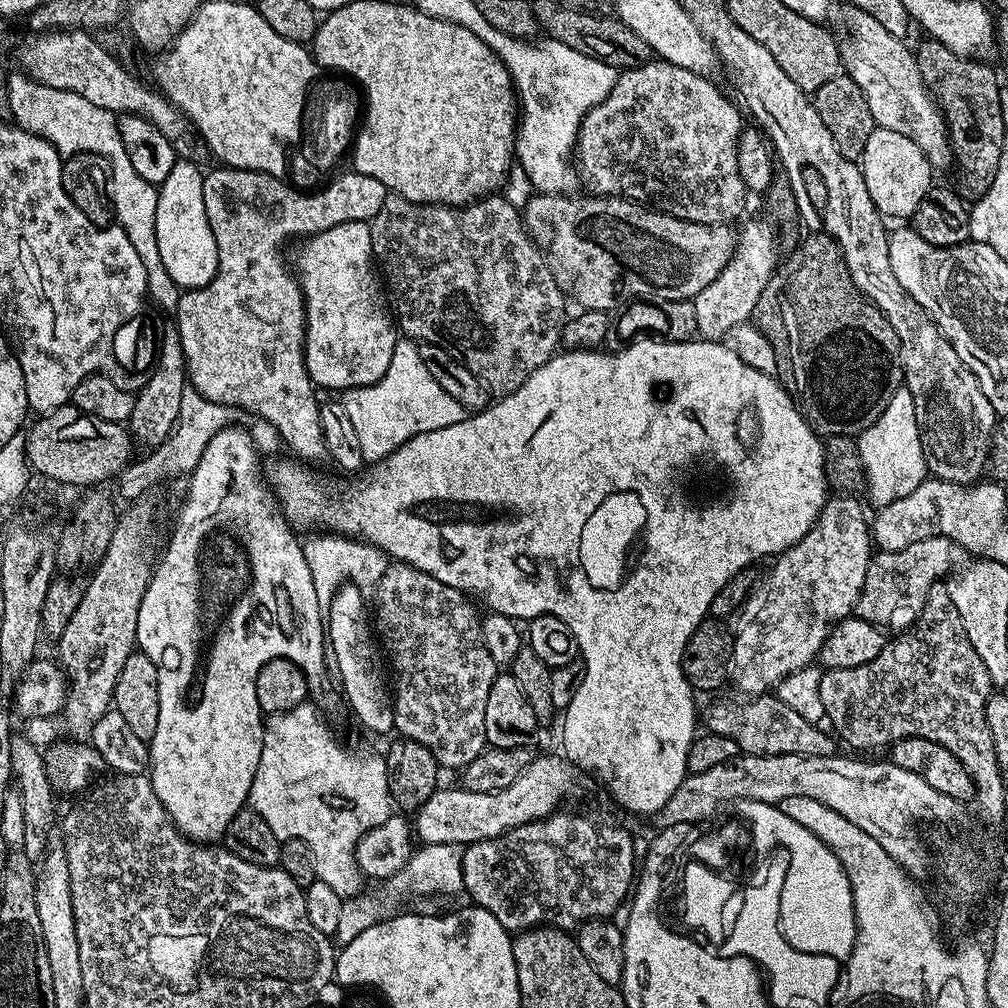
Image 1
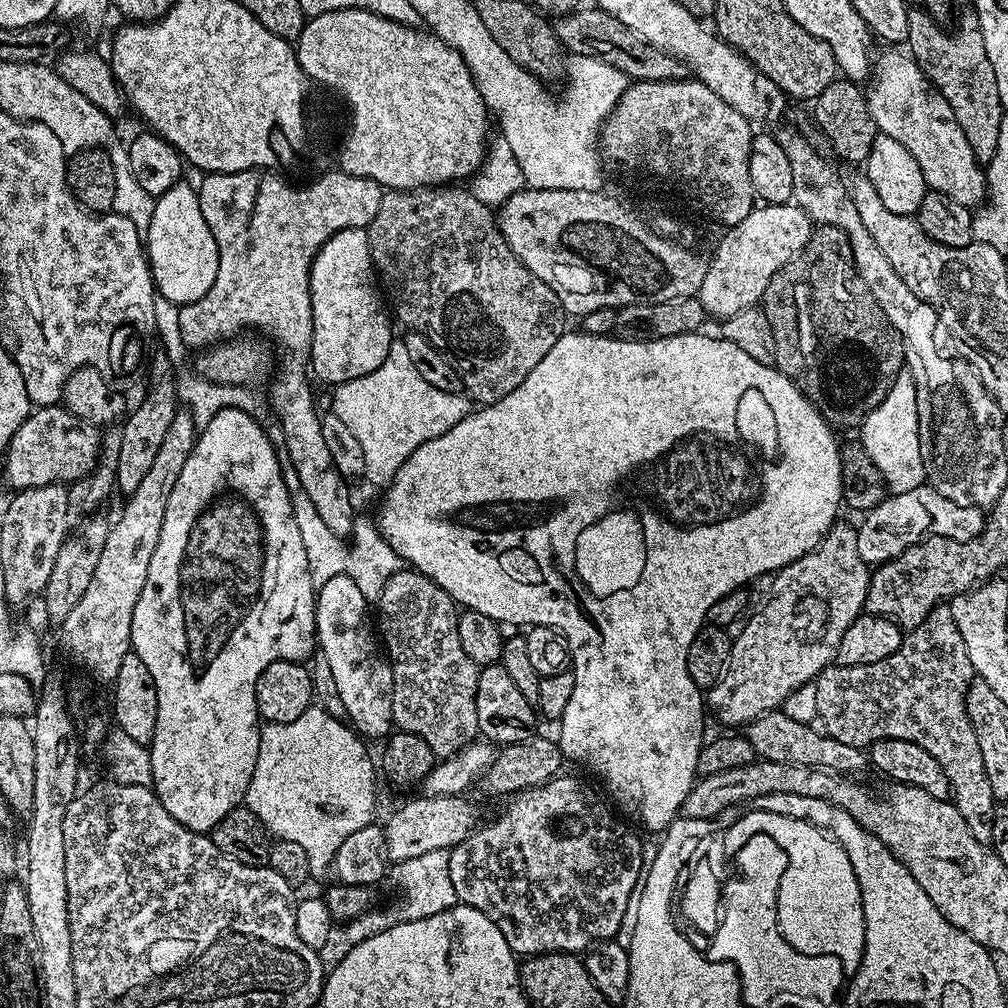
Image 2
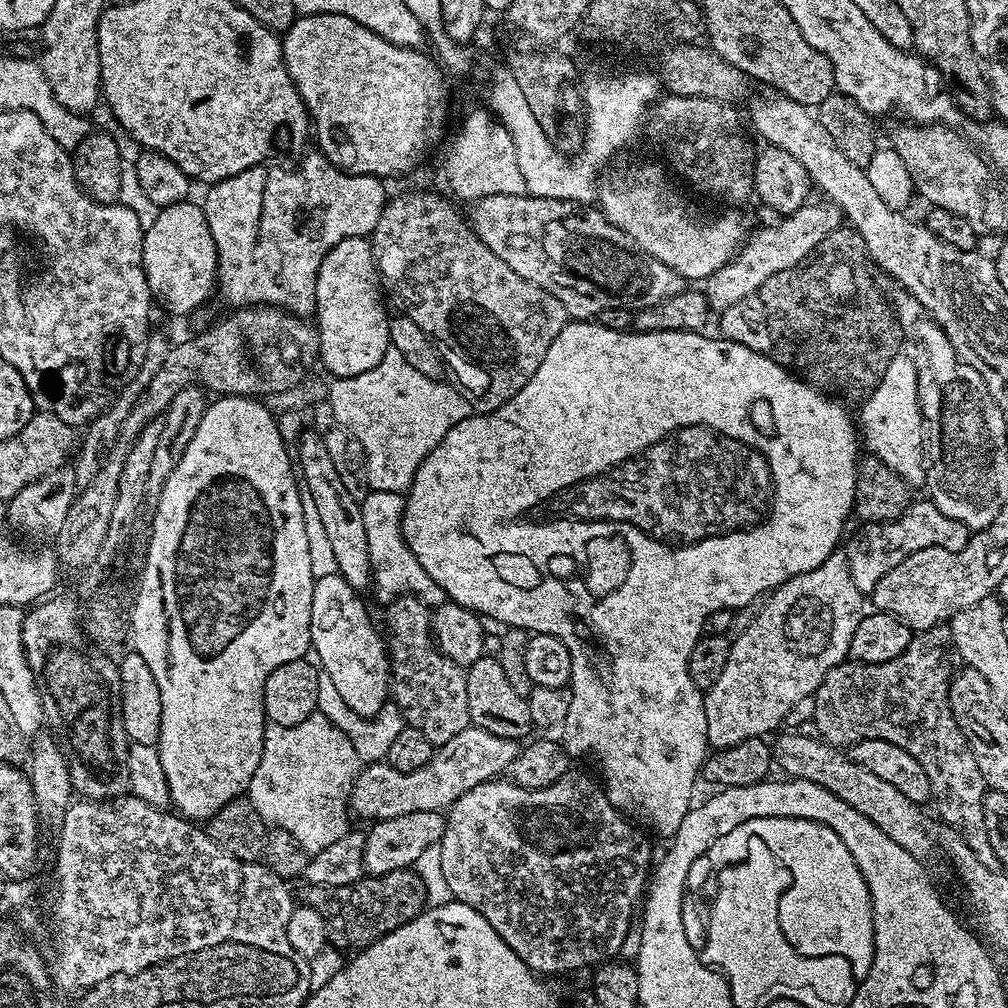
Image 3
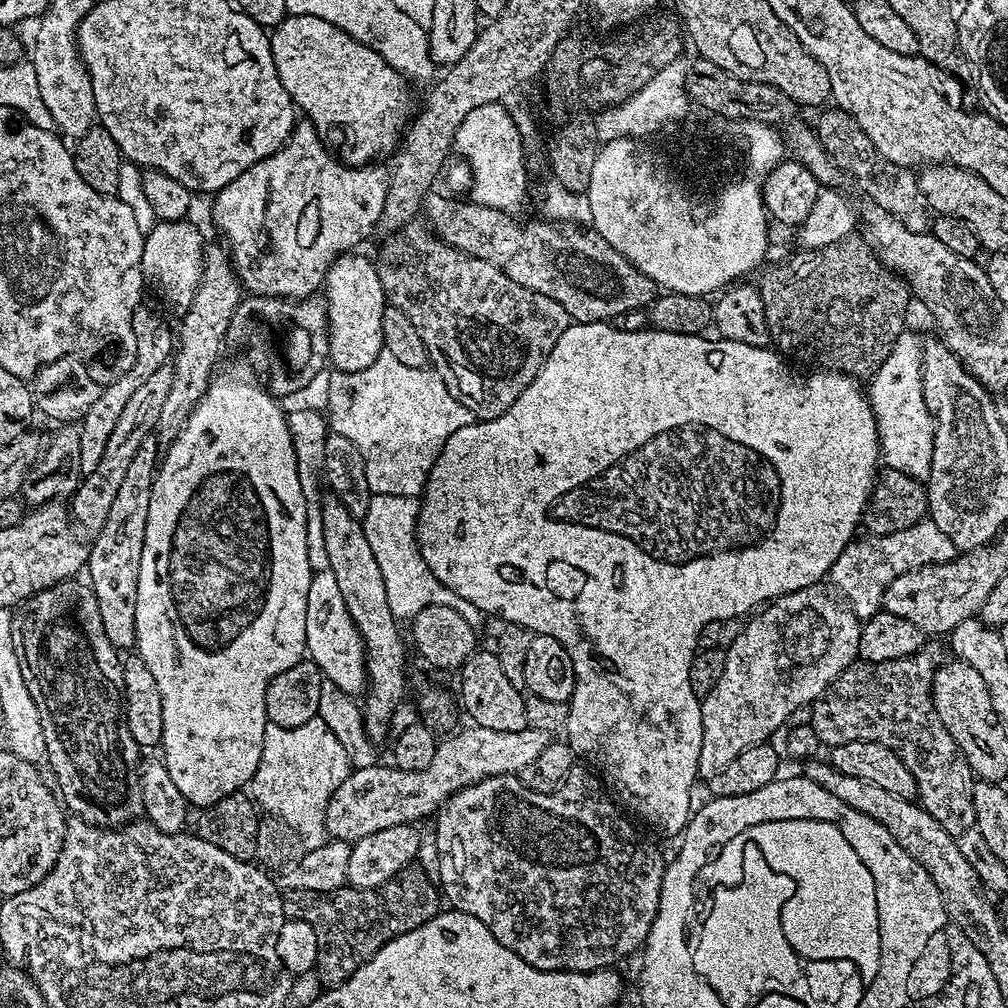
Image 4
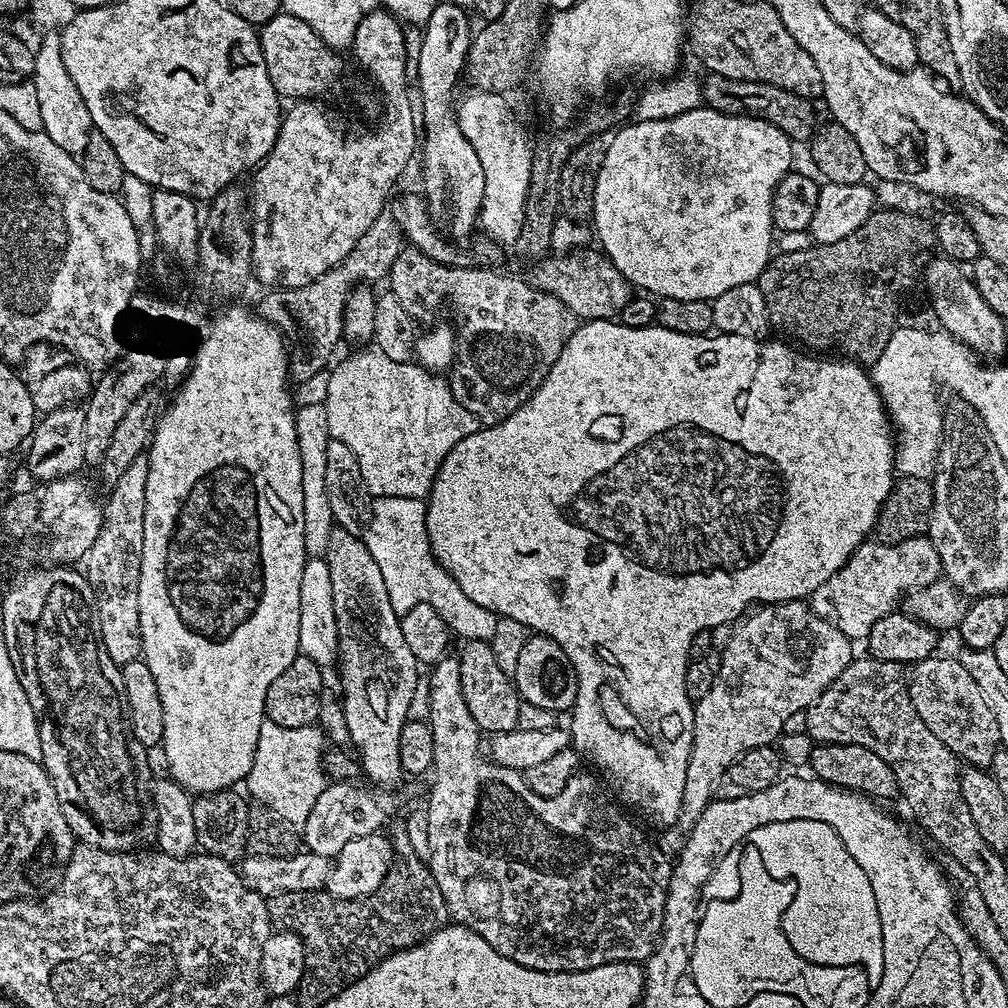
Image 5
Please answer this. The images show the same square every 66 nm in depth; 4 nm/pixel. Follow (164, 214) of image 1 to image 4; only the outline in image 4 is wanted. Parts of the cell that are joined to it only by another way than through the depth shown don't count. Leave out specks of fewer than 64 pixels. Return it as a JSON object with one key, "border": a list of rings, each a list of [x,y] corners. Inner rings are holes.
{"border":[[[190,220],[159,221],[146,235],[142,262],[145,283],[178,316],[192,304],[203,274],[206,240]]]}

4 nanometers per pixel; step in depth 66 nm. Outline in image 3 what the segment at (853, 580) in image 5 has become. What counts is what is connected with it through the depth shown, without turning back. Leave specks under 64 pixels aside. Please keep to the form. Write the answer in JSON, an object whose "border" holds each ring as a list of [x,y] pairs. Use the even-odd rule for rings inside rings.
{"border":[[[923,499],[917,504],[916,501],[909,503],[905,512],[888,524],[864,524],[861,532],[849,542],[846,547],[848,569],[854,578],[854,586],[858,586],[860,592],[871,594],[874,586],[878,586],[878,578],[882,578],[886,570],[894,570],[902,558],[918,550],[938,546],[956,552],[963,548],[964,541],[970,535],[969,529],[954,518],[946,518],[946,514],[942,514],[942,510],[938,510],[931,499]]]}

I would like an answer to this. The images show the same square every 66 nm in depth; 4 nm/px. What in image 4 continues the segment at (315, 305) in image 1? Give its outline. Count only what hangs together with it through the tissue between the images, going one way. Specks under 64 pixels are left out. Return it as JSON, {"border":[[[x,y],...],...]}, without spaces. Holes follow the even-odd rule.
{"border":[[[356,255],[339,256],[330,266],[322,289],[328,305],[328,359],[331,367],[338,372],[366,370],[366,366],[370,366],[370,362],[384,351],[382,314],[386,297],[380,275],[373,261]]]}

